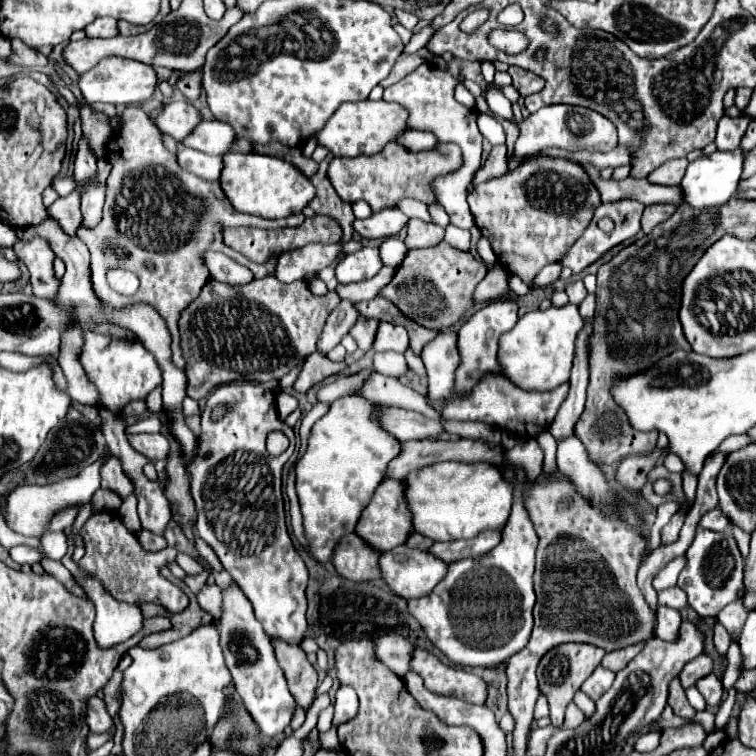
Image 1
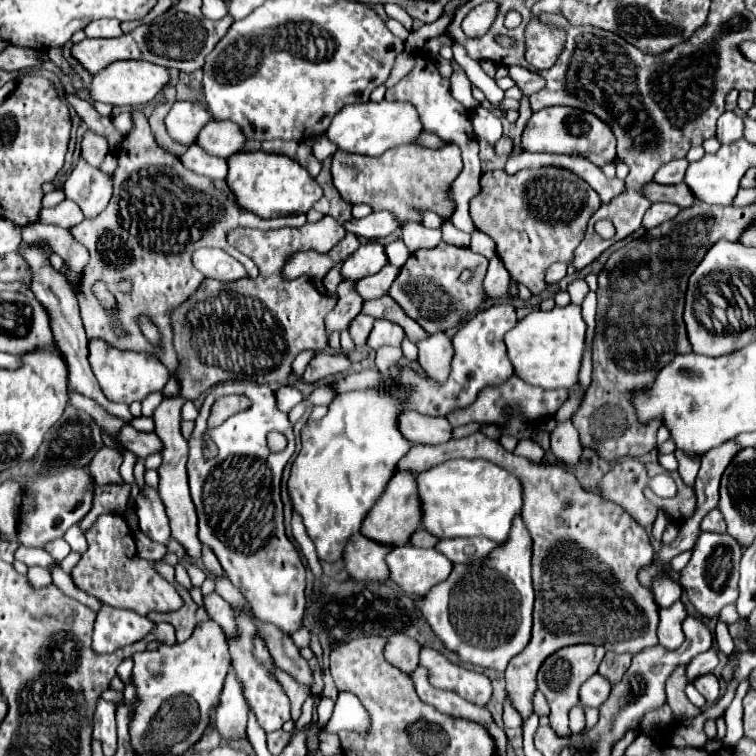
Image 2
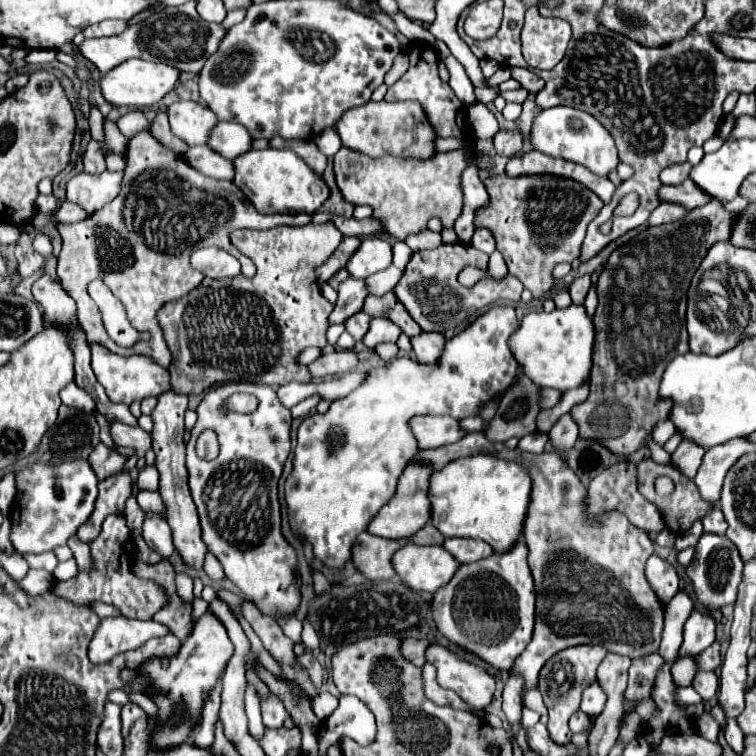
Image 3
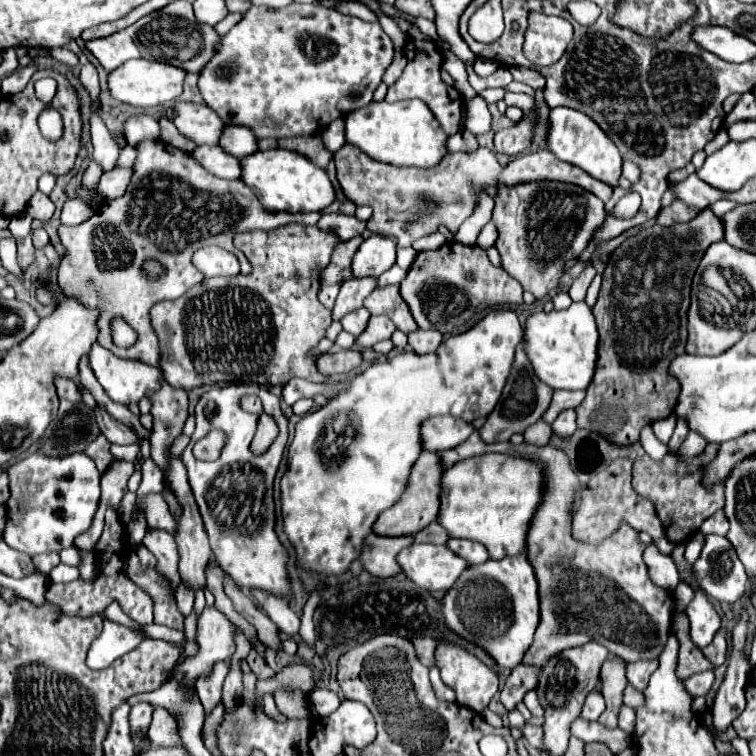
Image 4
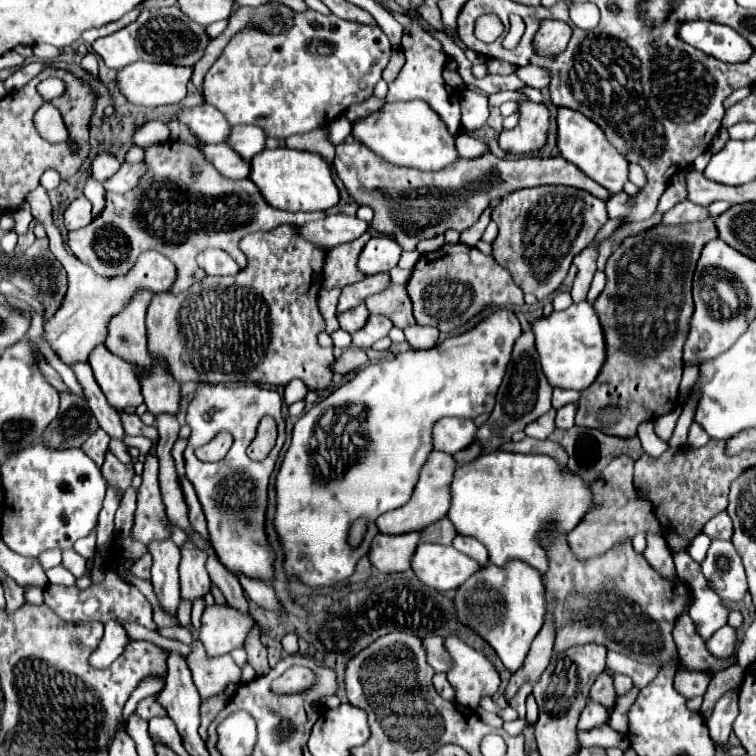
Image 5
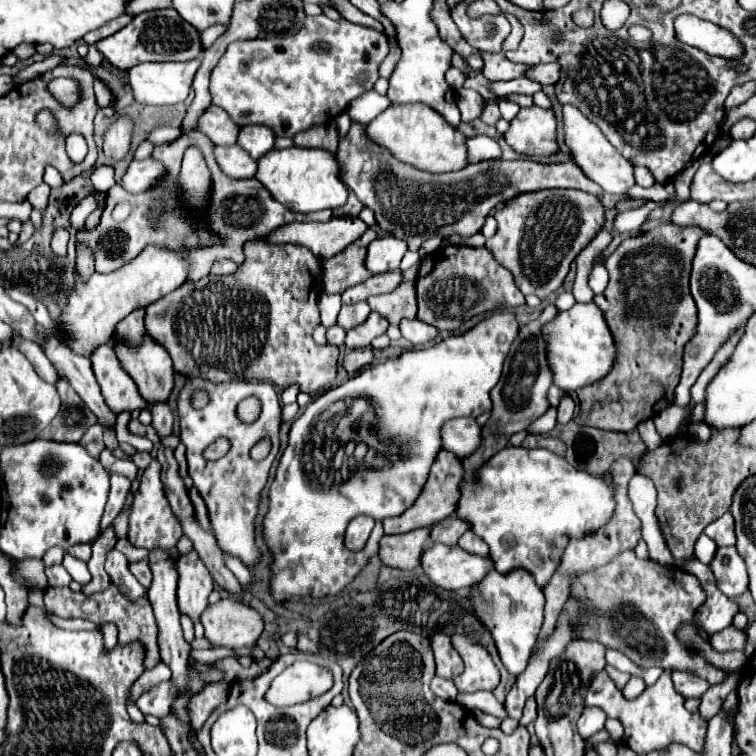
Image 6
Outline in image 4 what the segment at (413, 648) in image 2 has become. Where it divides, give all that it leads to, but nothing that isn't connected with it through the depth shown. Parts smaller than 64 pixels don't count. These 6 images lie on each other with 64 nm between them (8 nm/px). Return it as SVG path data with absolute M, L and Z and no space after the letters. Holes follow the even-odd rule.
M416 638L414 646L418 650L418 658L422 658L422 664L426 666L436 666L434 662L434 650L440 642L436 638Z

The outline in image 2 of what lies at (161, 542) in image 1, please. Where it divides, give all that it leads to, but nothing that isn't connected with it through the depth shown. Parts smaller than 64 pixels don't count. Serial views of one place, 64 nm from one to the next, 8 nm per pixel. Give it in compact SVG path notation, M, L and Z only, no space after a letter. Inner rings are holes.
M138 532L134 538L136 538L136 546L138 546L138 556L142 556L144 560L158 562L158 560L164 558L162 556L162 554L166 554L166 548L164 546L158 546L156 542L150 542L146 538L146 534L142 534L142 532Z

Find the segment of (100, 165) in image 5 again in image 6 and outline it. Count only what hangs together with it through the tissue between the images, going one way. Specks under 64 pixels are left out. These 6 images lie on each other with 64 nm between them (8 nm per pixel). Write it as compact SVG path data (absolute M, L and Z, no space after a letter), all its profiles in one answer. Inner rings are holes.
M102 166L102 168L94 168L92 170L92 176L90 176L92 184L96 190L100 192L108 192L116 182L114 182L114 170L108 168L108 166Z

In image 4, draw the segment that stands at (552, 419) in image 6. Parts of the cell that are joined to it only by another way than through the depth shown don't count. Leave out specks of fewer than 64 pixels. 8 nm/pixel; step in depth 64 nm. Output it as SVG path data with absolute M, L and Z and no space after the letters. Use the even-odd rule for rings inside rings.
M538 420L530 428L526 428L526 432L524 432L524 440L526 442L534 442L536 446L548 444L550 436L552 436L552 426L548 422L544 422L544 420Z

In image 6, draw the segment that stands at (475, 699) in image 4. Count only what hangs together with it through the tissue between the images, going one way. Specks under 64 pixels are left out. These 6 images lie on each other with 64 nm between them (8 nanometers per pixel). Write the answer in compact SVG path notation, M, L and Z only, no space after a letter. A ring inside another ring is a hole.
M466 634L452 636L454 648L464 660L464 674L454 678L454 684L460 692L478 692L478 690L494 690L500 682L500 672L492 662L488 650L472 640Z

